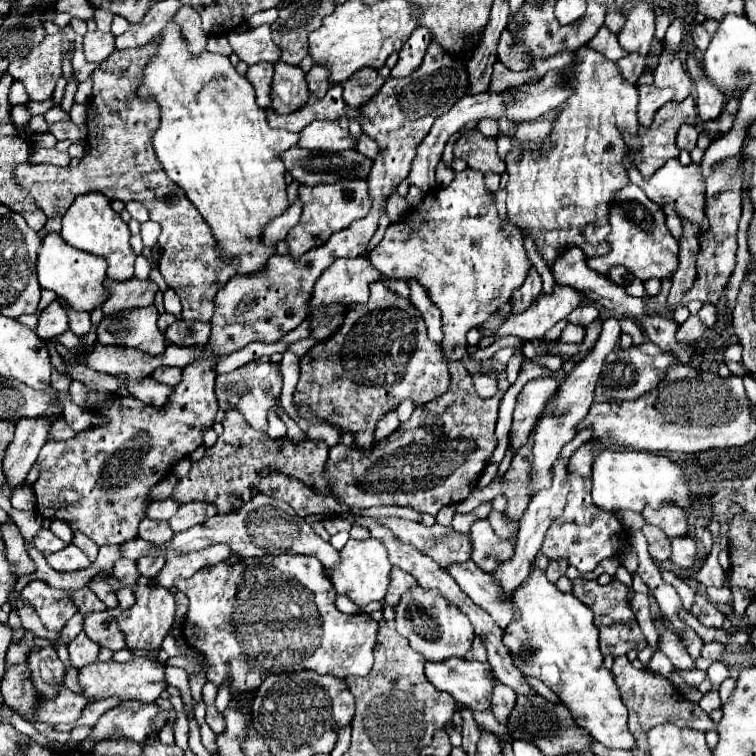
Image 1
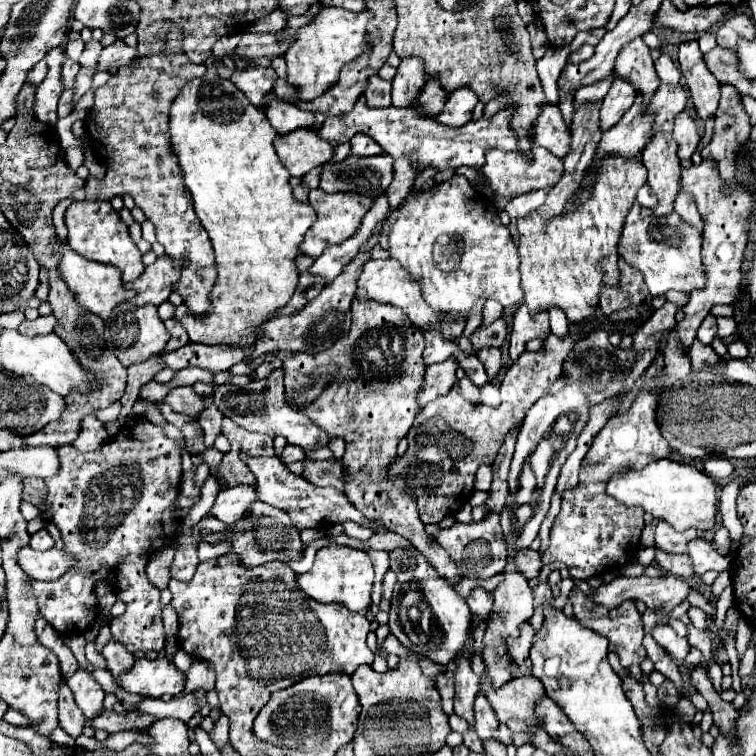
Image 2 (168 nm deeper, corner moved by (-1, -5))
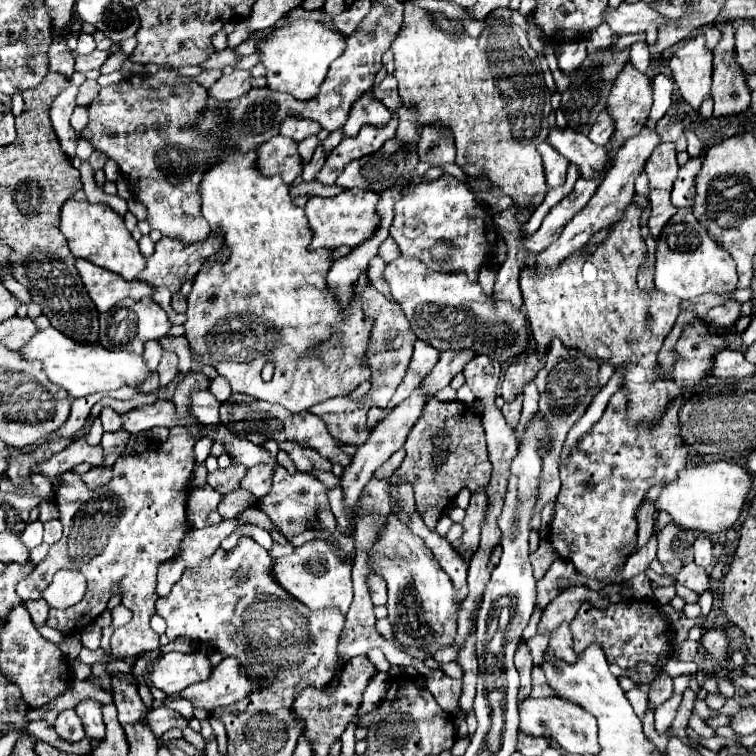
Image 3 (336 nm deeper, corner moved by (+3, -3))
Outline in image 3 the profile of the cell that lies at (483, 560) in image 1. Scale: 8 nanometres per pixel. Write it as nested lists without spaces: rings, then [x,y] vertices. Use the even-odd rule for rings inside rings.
[[[540,540],[538,550],[534,550],[529,555],[532,565],[533,575],[536,580],[540,580],[546,574],[546,568],[550,568],[550,564],[556,560],[558,556],[554,556],[554,550],[550,548],[548,540]]]

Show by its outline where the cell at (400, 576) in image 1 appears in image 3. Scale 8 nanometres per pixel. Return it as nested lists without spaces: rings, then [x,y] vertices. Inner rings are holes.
[[[370,574],[368,576],[368,586],[370,586],[370,592],[372,592],[374,606],[386,604],[386,580],[380,574]]]

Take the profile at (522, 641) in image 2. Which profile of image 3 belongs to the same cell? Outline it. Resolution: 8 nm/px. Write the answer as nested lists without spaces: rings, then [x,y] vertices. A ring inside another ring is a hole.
[[[524,640],[524,650],[518,650],[516,656],[516,670],[520,672],[520,696],[528,696],[530,694],[530,688],[532,688],[532,668],[534,668],[534,662],[532,662],[532,654],[530,654],[530,648],[526,646],[526,640]]]

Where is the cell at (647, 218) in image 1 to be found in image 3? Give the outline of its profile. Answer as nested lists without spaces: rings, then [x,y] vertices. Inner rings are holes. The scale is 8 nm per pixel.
[[[690,208],[678,210],[656,240],[654,286],[664,294],[674,294],[682,300],[696,298],[704,292],[732,292],[734,284],[738,282],[734,262],[730,260],[730,256],[726,256],[726,252],[722,252],[720,244],[708,236],[706,228],[702,228],[702,224],[698,224],[694,214],[690,212]]]

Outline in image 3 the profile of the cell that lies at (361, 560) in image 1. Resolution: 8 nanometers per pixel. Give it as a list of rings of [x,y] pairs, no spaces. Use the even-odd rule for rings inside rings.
[[[324,540],[306,542],[304,546],[296,548],[294,554],[276,558],[272,568],[276,582],[292,596],[302,600],[310,610],[338,606],[342,614],[348,612],[352,604],[352,560],[342,558],[332,544]]]

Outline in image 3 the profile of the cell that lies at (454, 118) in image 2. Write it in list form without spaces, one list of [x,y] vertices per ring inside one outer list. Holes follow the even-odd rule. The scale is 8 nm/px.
[[[442,124],[424,126],[418,142],[418,154],[420,154],[420,160],[430,162],[434,166],[454,162],[456,148],[454,148],[452,130]]]

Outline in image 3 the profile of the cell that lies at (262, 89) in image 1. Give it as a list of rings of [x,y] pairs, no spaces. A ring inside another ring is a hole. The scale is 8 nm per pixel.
[[[234,70],[230,76],[222,76],[212,88],[208,88],[208,94],[216,100],[234,100],[244,96],[252,90],[252,74],[248,70]]]

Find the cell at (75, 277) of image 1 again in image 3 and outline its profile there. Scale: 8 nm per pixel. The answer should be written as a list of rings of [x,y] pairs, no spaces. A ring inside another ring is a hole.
[[[76,258],[76,268],[78,268],[82,284],[84,284],[88,296],[92,298],[92,302],[96,304],[98,312],[108,312],[116,302],[120,302],[124,298],[142,300],[142,298],[150,296],[150,292],[152,292],[152,288],[148,284],[142,284],[138,280],[134,280],[134,282],[122,280],[122,276],[118,276],[114,272],[106,272],[104,268],[98,268],[82,258]]]

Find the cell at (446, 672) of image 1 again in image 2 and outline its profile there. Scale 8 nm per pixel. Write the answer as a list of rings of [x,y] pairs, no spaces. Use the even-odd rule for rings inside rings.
[[[480,676],[480,688],[484,690],[486,698],[490,700],[498,722],[506,724],[512,732],[526,732],[542,728],[534,714],[534,706],[538,698],[544,698],[544,686],[534,676],[514,678],[504,684],[500,690],[494,690],[488,676]]]

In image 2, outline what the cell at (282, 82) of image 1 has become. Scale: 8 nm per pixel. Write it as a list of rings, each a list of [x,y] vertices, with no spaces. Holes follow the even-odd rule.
[[[282,102],[270,104],[266,108],[266,116],[278,134],[290,134],[294,130],[314,126],[314,114],[300,110],[294,104],[282,104]]]

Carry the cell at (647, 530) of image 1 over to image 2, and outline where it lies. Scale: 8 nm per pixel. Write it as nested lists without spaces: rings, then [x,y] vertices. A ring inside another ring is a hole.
[[[656,548],[656,562],[668,572],[668,574],[674,574],[678,578],[692,578],[694,576],[694,570],[690,566],[690,556],[686,554],[666,554],[662,552],[660,548]]]

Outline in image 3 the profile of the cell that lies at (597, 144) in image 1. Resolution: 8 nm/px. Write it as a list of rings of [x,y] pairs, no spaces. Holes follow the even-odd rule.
[[[630,202],[622,220],[610,226],[608,236],[596,246],[594,254],[578,250],[556,268],[540,268],[538,264],[522,266],[520,290],[536,350],[544,352],[552,338],[560,338],[562,344],[570,348],[582,348],[582,352],[590,356],[612,360],[616,368],[626,364],[622,384],[628,388],[628,418],[632,424],[654,424],[660,420],[666,402],[676,398],[680,392],[688,398],[692,394],[690,388],[710,374],[712,354],[714,350],[724,350],[726,342],[720,336],[712,338],[708,334],[708,326],[696,318],[690,326],[686,326],[676,346],[682,356],[682,362],[672,372],[676,382],[664,382],[658,374],[656,356],[680,314],[680,300],[660,291],[646,294],[638,288],[636,272],[646,258],[646,244],[640,236],[638,218],[640,206]]]

